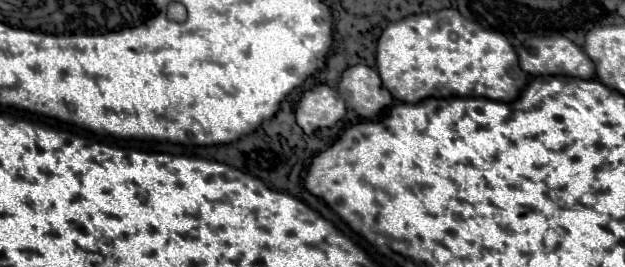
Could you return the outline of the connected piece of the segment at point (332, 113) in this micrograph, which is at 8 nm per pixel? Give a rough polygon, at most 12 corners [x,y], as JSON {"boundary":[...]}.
{"boundary":[[329,86],[307,90],[295,112],[307,136],[333,128],[345,100]]}

